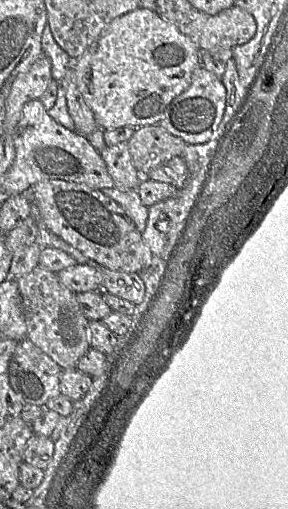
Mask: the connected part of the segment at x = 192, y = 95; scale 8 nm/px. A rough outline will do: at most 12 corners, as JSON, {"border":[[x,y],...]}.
{"border":[[199,65],[159,125],[204,144],[225,108],[221,79]]}

